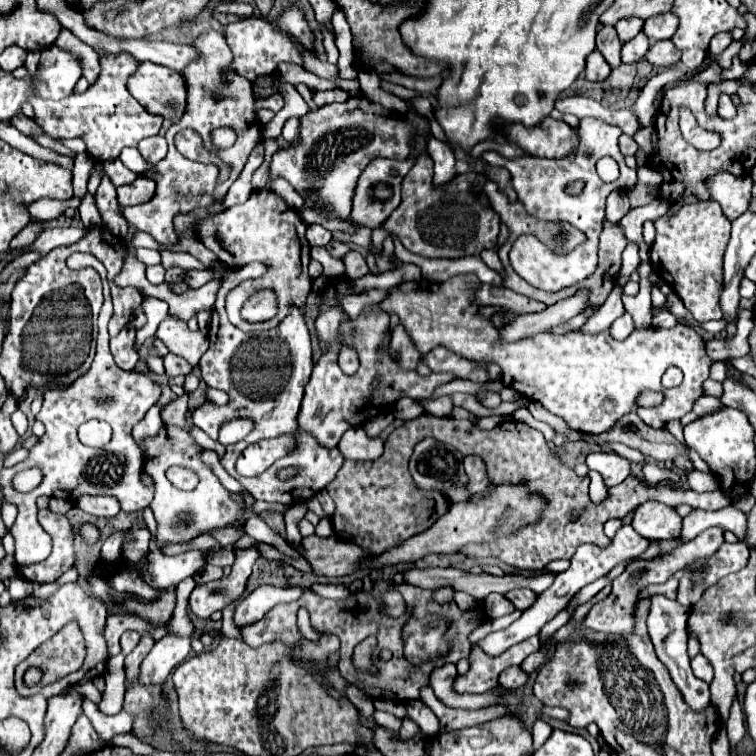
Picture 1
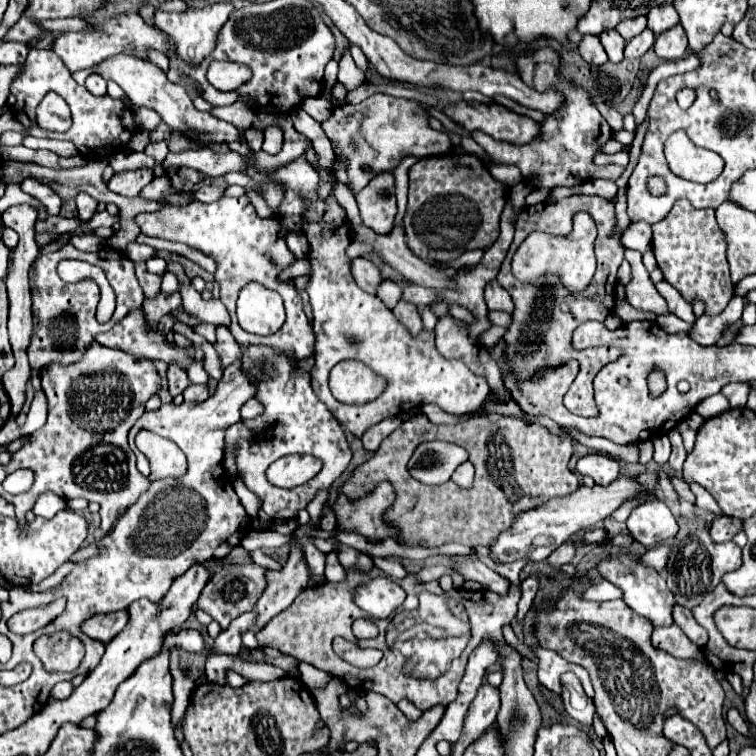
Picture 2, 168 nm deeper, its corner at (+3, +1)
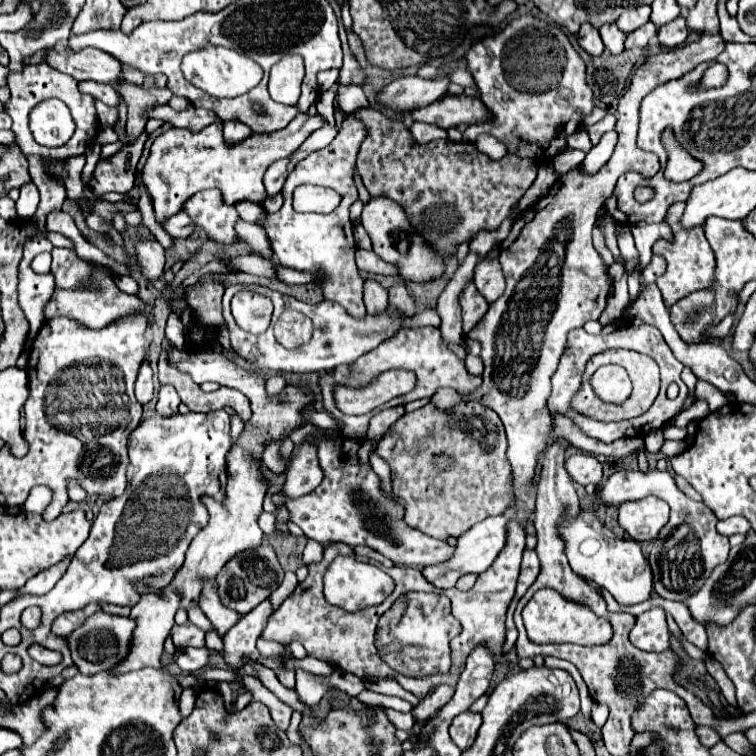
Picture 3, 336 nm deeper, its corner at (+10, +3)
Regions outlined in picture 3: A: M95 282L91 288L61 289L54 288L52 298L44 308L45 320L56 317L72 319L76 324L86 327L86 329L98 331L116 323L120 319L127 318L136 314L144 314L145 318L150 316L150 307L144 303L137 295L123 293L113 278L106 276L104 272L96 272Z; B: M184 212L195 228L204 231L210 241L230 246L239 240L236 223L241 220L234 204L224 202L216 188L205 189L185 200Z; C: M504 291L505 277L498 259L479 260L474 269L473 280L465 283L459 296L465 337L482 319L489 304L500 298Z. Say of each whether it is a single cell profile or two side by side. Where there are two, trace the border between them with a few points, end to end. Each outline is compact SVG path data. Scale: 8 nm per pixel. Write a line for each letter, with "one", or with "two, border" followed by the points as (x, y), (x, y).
A: one
B: one
C: two, border (473, 280), (477, 292), (488, 304)

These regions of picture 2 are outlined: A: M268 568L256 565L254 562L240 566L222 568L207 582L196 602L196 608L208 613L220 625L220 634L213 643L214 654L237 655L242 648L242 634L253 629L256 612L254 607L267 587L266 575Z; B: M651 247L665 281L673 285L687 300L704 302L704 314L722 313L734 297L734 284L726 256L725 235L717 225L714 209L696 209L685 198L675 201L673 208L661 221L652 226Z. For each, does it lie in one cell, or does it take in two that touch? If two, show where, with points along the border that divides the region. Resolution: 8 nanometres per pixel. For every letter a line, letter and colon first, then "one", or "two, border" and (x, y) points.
A: two, border (253, 610), (241, 613), (222, 630)
B: one

